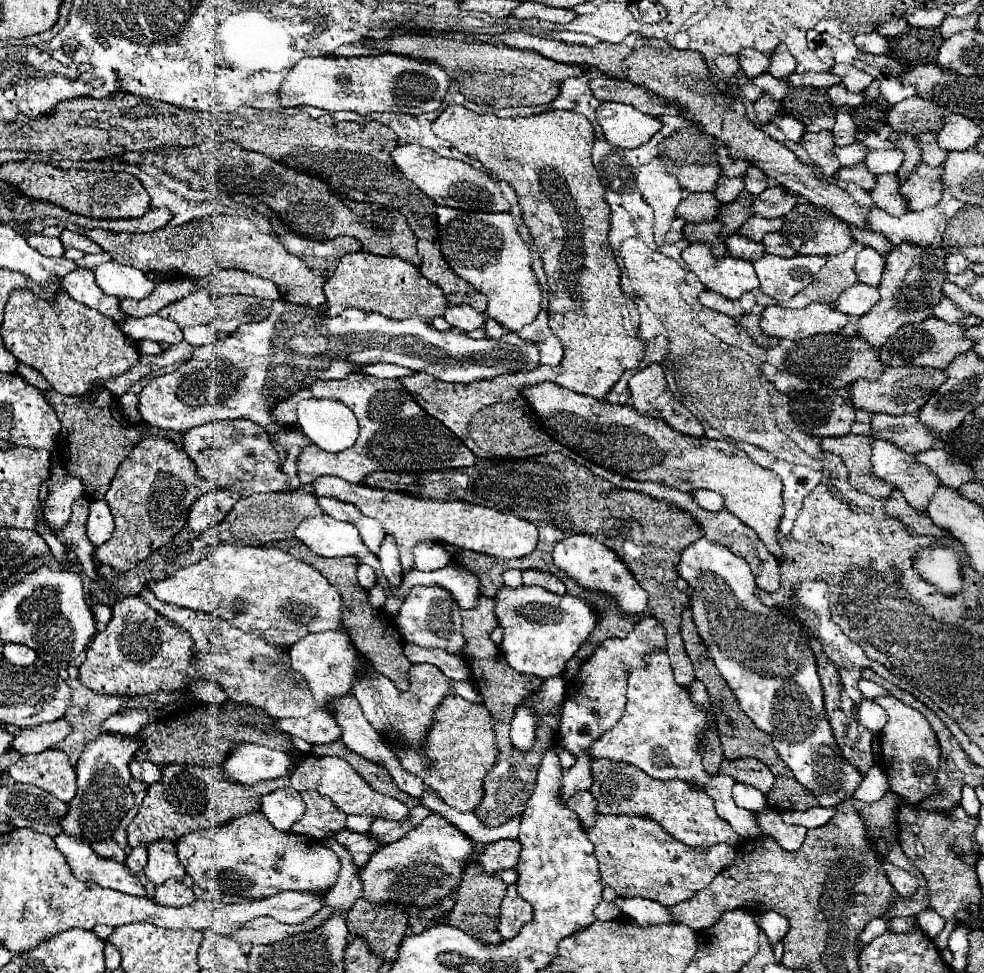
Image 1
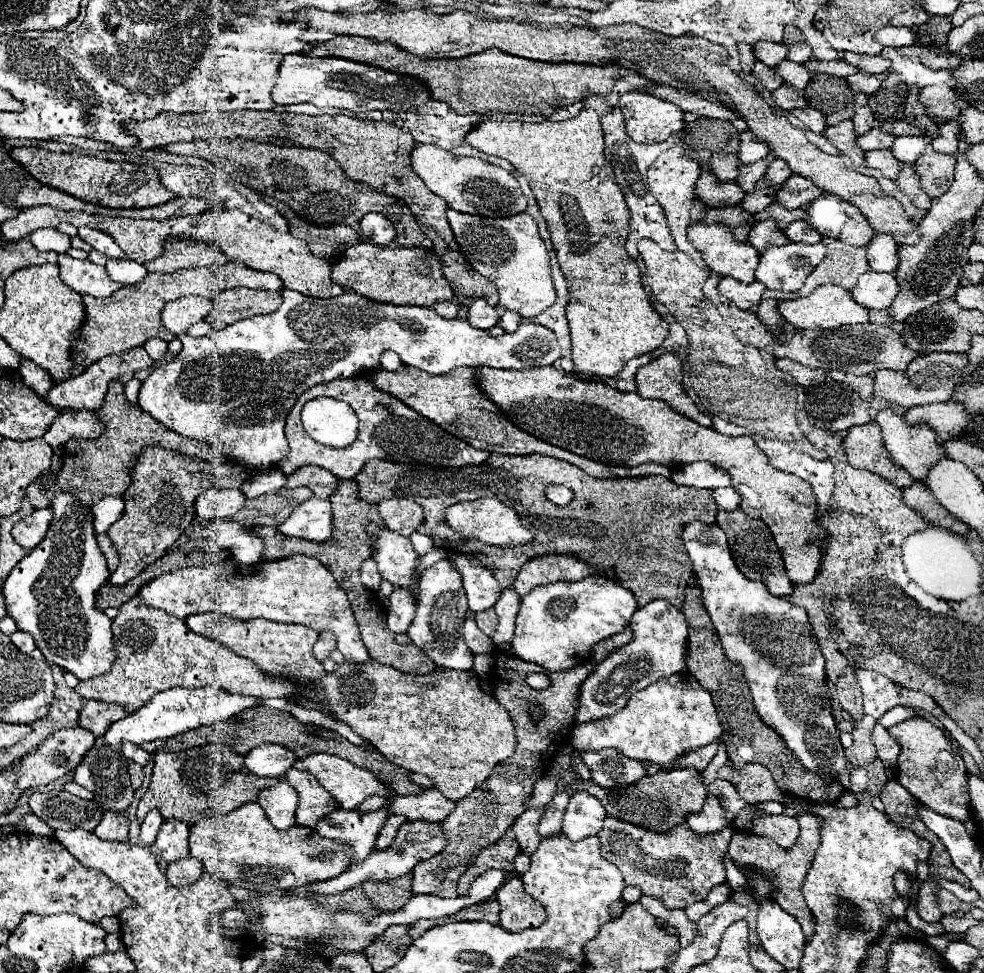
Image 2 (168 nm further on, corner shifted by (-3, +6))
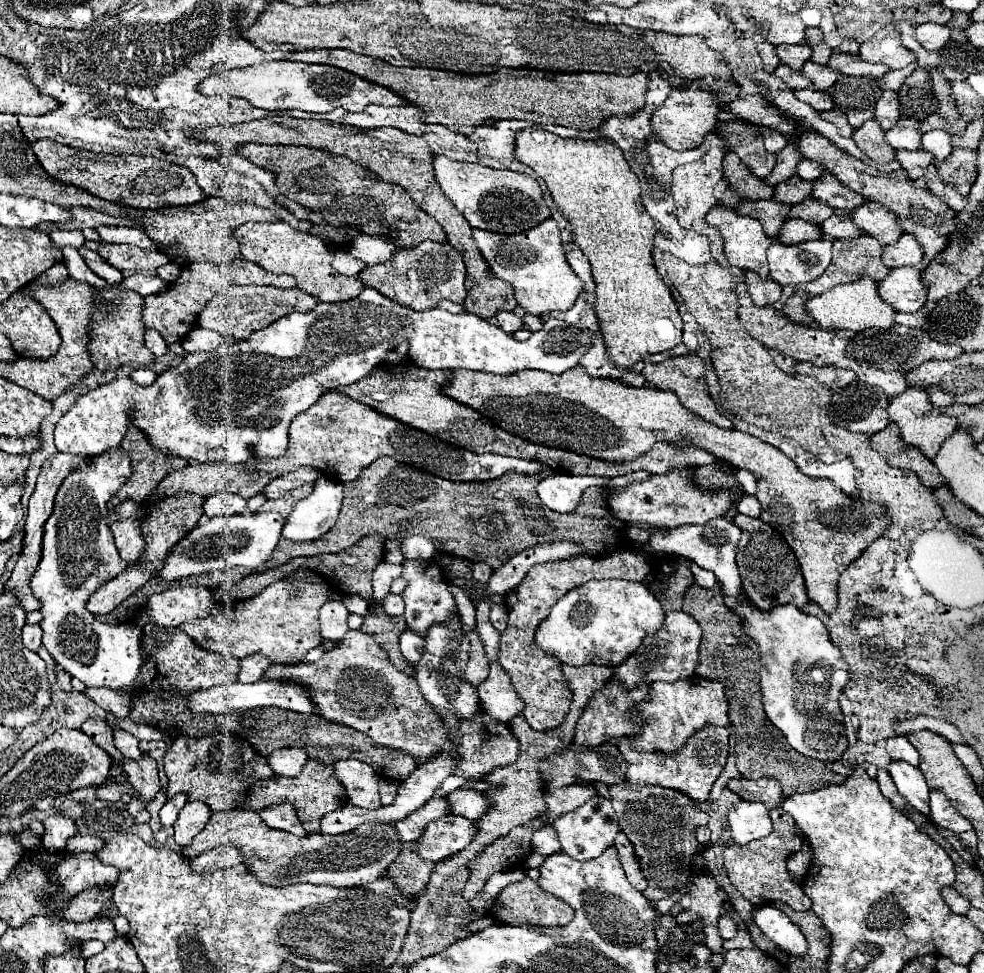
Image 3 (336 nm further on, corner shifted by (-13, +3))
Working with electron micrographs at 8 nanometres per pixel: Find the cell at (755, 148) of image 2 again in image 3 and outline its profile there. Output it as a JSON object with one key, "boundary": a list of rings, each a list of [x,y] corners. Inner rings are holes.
{"boundary":[[[768,131],[764,141],[766,141],[766,151],[768,153],[780,153],[788,145],[788,139],[778,131]]]}

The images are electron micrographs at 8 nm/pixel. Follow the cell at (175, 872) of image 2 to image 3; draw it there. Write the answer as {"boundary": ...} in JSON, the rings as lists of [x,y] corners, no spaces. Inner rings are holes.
{"boundary":[[[222,847],[222,849],[212,849],[212,851],[206,851],[194,859],[190,859],[192,863],[192,869],[194,871],[214,871],[214,869],[224,869],[224,867],[230,867],[230,865],[236,865],[240,863],[242,857],[236,849],[232,847]]]}

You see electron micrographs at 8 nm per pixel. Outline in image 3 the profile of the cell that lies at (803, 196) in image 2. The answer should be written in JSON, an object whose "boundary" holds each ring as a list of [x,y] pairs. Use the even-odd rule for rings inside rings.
{"boundary":[[[824,171],[822,177],[818,177],[814,181],[814,191],[812,197],[816,197],[818,201],[824,201],[832,207],[840,207],[840,209],[856,209],[856,205],[866,203],[866,199],[860,193],[854,193],[852,189],[848,189],[846,185],[842,185],[838,181],[838,177],[834,177],[832,173]]]}

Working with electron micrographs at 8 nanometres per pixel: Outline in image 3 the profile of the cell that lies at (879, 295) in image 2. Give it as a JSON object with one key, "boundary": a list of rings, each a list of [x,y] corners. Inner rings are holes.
{"boundary":[[[926,261],[918,267],[898,267],[880,281],[880,297],[896,311],[914,313],[926,303],[926,285],[922,283],[922,271]]]}

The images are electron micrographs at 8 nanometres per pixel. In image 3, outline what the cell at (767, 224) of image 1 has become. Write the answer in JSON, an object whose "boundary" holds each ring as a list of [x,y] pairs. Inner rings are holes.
{"boundary":[[[808,197],[806,201],[802,201],[802,203],[798,203],[798,205],[794,205],[792,207],[792,211],[790,211],[790,217],[792,219],[806,219],[806,221],[810,221],[810,223],[822,223],[822,221],[826,221],[828,217],[832,217],[832,213],[834,213],[834,207],[830,207],[830,205],[824,205],[824,203],[820,203],[818,199],[814,199],[814,197]]]}

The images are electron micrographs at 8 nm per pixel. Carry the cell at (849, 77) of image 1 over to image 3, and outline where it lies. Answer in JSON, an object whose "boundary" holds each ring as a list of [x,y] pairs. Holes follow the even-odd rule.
{"boundary":[[[884,25],[872,39],[860,45],[860,57],[872,63],[884,63],[890,69],[904,69],[916,61],[916,53],[902,47],[896,25]]]}

